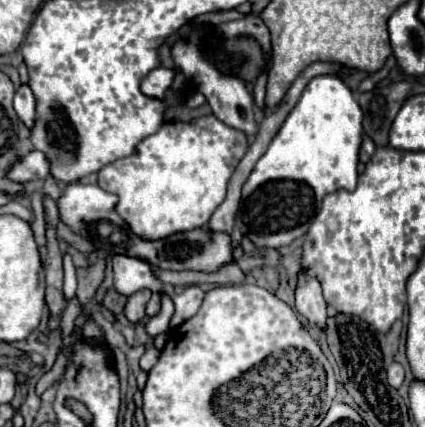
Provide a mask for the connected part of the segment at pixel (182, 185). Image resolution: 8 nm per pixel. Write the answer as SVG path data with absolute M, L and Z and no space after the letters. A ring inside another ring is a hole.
M215 115L197 117L189 123L183 123L183 121L163 123L157 133L145 137L137 145L137 153L105 165L99 171L97 185L119 197L119 203L115 209L129 223L131 231L135 231L137 235L145 239L163 239L177 231L191 231L209 221L215 207L223 203L225 193L227 193L227 183L235 167L243 159L247 147L249 143L247 143L245 133L225 125Z

